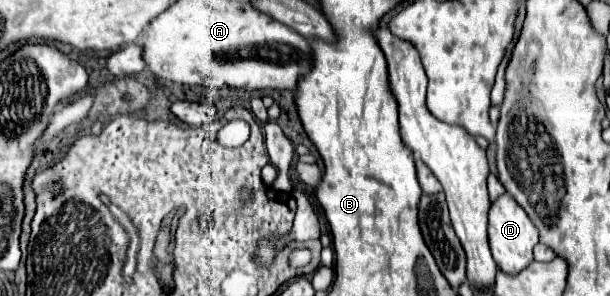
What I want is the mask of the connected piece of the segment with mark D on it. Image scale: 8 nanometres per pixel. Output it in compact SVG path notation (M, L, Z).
M504 192L494 202L490 202L488 242L490 242L490 250L498 268L508 274L518 274L518 270L524 270L534 260L532 248L538 244L538 230L532 224L532 220L526 216L522 206L508 192Z

